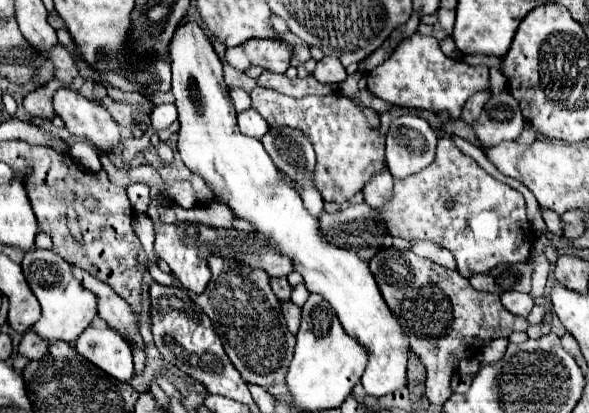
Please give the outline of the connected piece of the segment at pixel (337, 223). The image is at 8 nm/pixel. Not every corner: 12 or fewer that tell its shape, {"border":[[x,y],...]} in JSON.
{"border":[[368,204],[324,212],[322,236],[370,262],[392,246]]}

